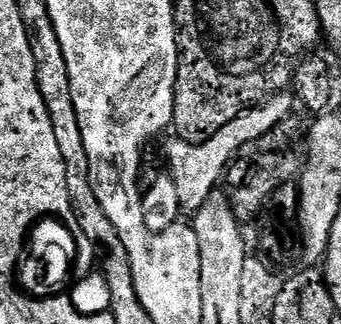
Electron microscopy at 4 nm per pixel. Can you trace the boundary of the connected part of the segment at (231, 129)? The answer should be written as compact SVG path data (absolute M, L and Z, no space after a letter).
M275 94L232 118L232 122L224 126L224 130L216 130L216 134L212 134L212 138L202 144L189 144L170 138L166 144L166 164L170 167L167 168L169 176L176 182L176 194L180 194L183 209L193 214L200 206L204 206L204 202L208 202L210 195L219 187L226 169L230 167L231 160L238 155L239 150L268 134L272 126L288 119L294 106L296 107L296 100L293 95Z

